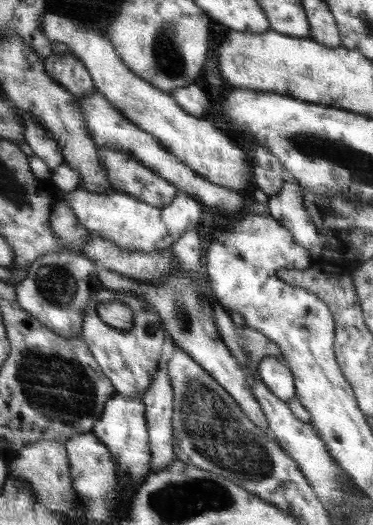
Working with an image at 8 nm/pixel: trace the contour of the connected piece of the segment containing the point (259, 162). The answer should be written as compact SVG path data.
M258 144L254 150L252 162L254 162L256 188L263 190L268 197L278 194L287 175L284 166L280 164L280 160Z

